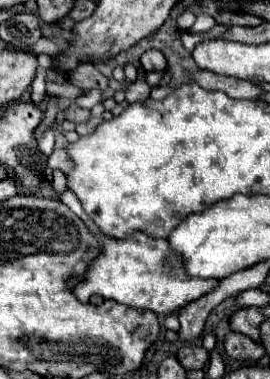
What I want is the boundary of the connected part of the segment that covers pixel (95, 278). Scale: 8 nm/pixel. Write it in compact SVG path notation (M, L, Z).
M67 189L61 195L61 201L77 217L81 217L81 221L89 227L89 231L99 243L99 255L91 261L83 279L73 287L73 293L81 303L89 303L91 295L101 295L103 299L113 299L129 307L169 315L181 309L181 305L187 305L191 299L197 299L197 295L205 295L209 289L213 289L213 285L217 285L217 281L189 281L189 277L165 277L165 273L161 273L161 261L169 257L169 245L165 245L165 239L151 239L145 233L133 233L125 239L109 237L101 233L101 229L85 213L81 201L77 199L77 195L73 195L73 191Z

